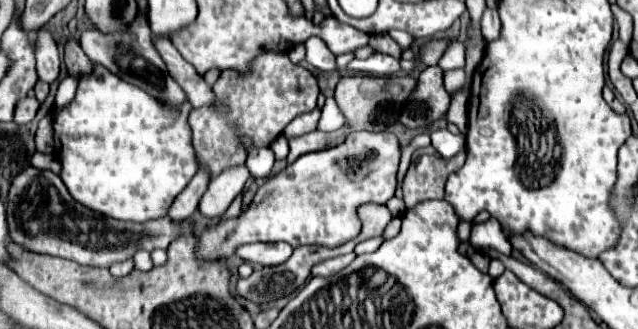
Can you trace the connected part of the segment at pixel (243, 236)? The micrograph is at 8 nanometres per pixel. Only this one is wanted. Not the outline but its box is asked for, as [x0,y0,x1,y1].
[197,131,399,259]

